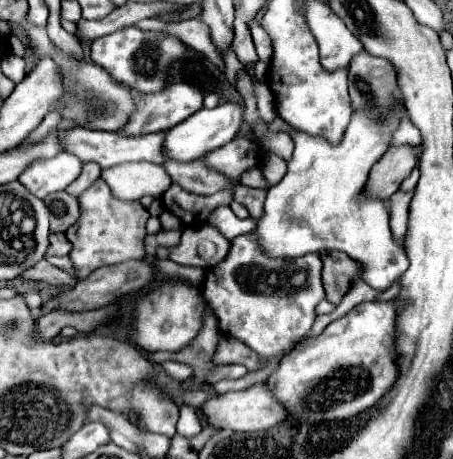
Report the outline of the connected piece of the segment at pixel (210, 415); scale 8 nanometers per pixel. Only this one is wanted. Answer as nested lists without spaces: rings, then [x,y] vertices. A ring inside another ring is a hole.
[[[255,384],[243,392],[227,392],[221,394],[213,400],[209,400],[203,408],[203,414],[207,416],[207,422],[219,426],[219,428],[229,428],[235,432],[257,432],[257,430],[267,430],[277,426],[287,418],[285,406],[269,392],[265,384]]]

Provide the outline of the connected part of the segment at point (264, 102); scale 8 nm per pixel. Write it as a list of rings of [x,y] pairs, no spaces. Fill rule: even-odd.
[[[253,78],[253,94],[257,98],[257,108],[259,108],[259,116],[265,120],[265,122],[271,122],[277,112],[275,112],[275,104],[273,104],[273,92],[269,90],[267,84],[259,82]]]

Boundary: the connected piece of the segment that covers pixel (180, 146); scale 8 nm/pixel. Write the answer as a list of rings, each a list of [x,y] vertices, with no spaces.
[[[225,102],[213,110],[203,108],[203,110],[195,112],[185,122],[167,130],[165,144],[163,144],[165,158],[167,160],[179,160],[179,162],[191,162],[191,160],[203,158],[211,150],[217,150],[219,146],[225,146],[227,142],[231,142],[237,136],[239,128],[243,124],[243,112],[245,112],[245,106],[239,102]]]

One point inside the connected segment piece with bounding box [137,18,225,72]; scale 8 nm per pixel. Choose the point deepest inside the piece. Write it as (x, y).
(194, 33)

